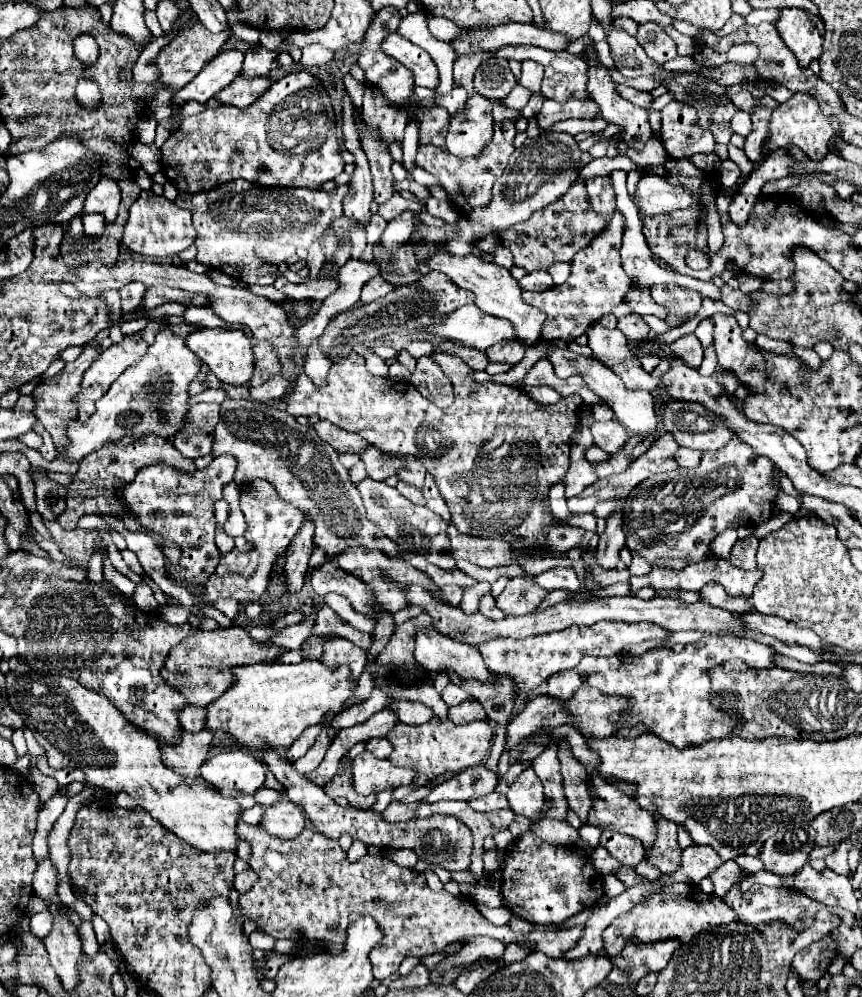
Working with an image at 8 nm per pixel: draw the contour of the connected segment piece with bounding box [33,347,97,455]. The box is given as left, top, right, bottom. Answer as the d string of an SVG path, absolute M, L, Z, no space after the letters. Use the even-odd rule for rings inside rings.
M87 347L85 353L75 361L75 363L67 363L65 369L55 375L49 383L39 383L35 387L35 397L37 397L37 409L35 409L35 415L37 419L43 423L43 427L51 433L53 437L53 443L55 443L55 451L59 455L59 451L63 451L67 445L69 445L69 437L67 437L67 423L71 419L77 417L77 405L73 405L71 397L77 393L79 385L81 385L81 377L85 373L85 369L89 369L89 365L95 361L95 347Z

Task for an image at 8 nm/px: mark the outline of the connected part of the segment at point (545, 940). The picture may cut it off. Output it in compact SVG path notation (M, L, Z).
M237 821L237 837L251 845L253 857L249 865L259 875L259 883L239 897L245 915L275 939L309 939L325 943L345 943L347 927L359 917L371 915L381 929L385 929L385 945L371 953L373 973L379 981L395 973L409 955L433 955L455 941L471 941L479 935L499 939L505 945L517 943L531 951L541 951L547 957L563 957L583 933L583 925L549 933L515 933L509 925L497 927L479 915L469 897L455 897L445 889L431 891L425 875L415 869L403 869L379 855L365 855L357 863L349 863L345 857L347 853L339 843L315 829L303 829L293 839L279 839L265 833L259 825Z

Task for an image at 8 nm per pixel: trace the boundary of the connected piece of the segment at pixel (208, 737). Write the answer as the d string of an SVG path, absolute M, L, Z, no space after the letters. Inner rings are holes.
M207 729L199 731L199 733L185 731L179 745L171 747L171 745L161 743L163 761L175 773L181 773L183 777L197 779L197 777L201 777L199 769L201 769L203 761L209 759L209 753L213 749L211 741L213 741L213 733L209 733Z

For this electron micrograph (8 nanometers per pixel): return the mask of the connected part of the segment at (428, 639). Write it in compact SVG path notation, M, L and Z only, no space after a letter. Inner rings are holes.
M419 629L415 635L415 661L423 667L423 669L439 669L441 665L451 667L453 671L457 671L461 677L489 677L489 671L481 659L481 653L477 647L467 645L467 643L459 643L455 639L449 639L445 635L439 635L435 629Z

